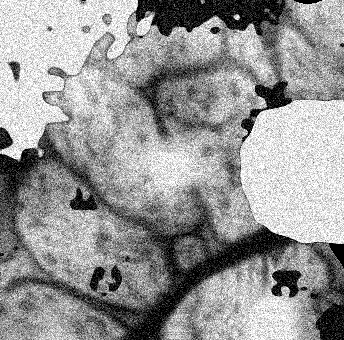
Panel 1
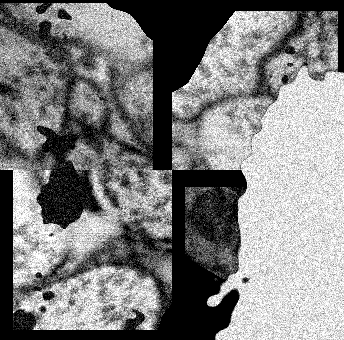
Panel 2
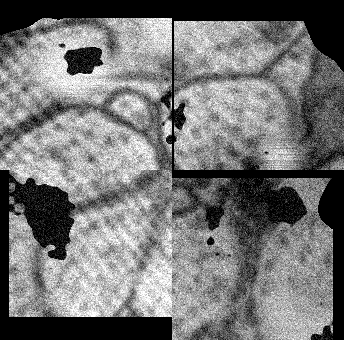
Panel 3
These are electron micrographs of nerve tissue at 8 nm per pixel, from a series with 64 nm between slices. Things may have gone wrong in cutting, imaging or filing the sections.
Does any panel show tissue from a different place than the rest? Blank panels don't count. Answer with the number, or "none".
none

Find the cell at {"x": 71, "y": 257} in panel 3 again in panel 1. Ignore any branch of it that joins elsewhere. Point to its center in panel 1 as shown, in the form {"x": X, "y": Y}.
{"x": 96, "y": 118}

